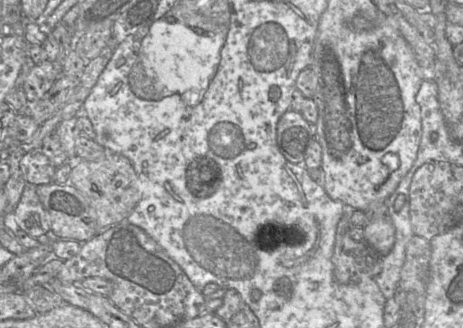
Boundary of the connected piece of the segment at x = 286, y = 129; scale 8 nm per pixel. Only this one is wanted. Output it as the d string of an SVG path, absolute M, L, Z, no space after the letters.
M289 109L277 124L277 145L291 163L303 164L310 139L315 137L315 125L308 123L301 113Z

